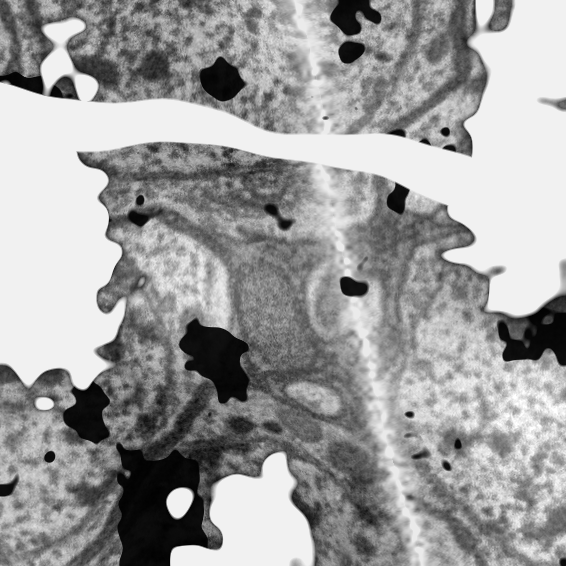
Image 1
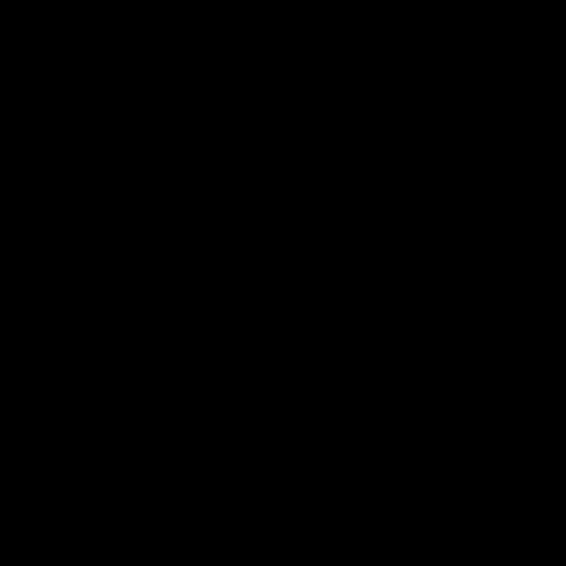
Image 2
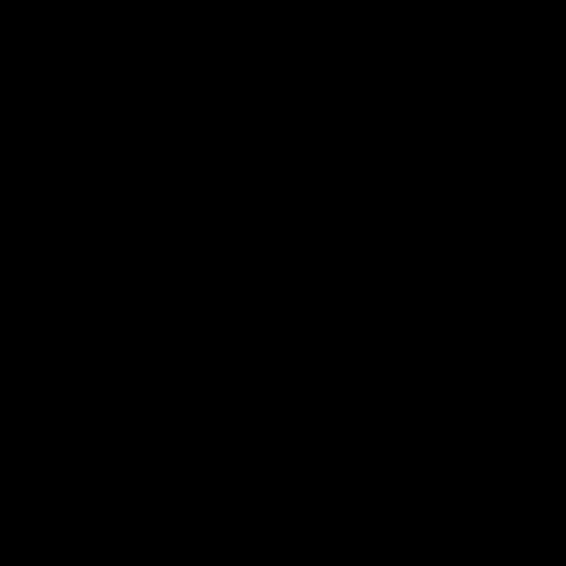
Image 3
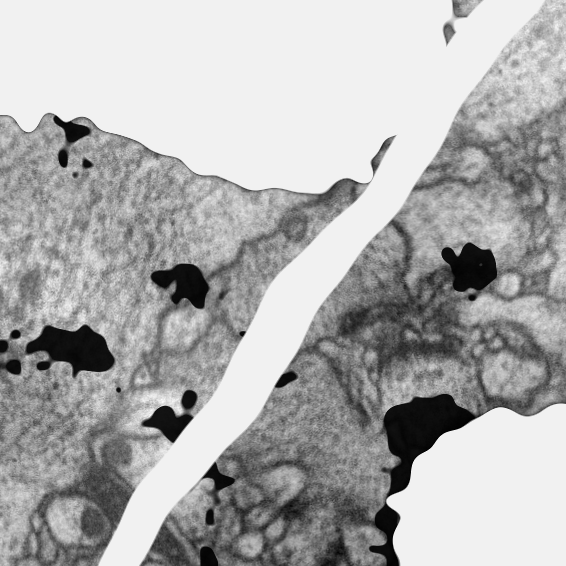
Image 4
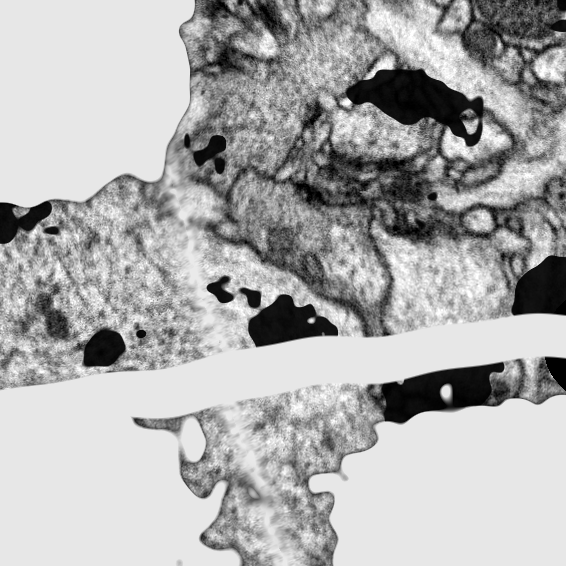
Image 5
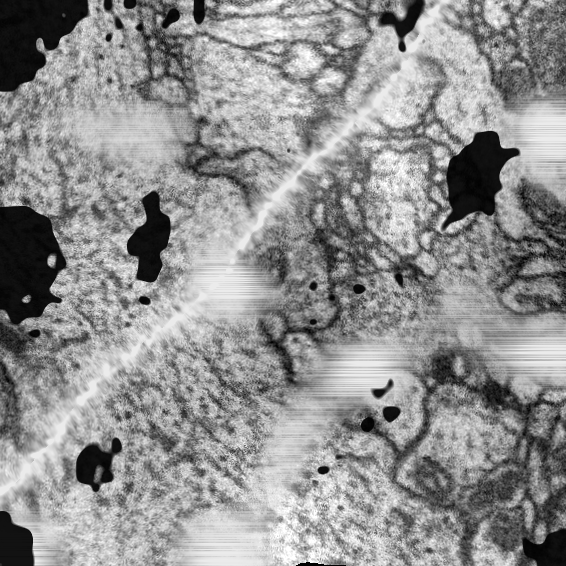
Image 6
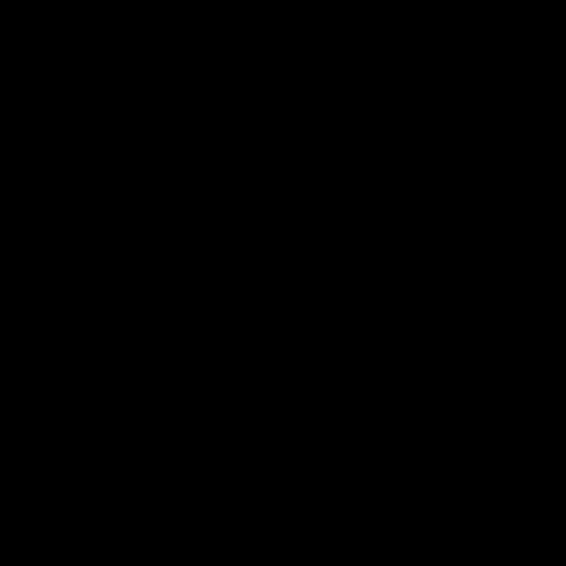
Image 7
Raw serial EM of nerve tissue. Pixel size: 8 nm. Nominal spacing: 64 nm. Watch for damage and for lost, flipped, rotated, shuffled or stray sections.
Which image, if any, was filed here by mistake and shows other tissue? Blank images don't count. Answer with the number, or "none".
1

